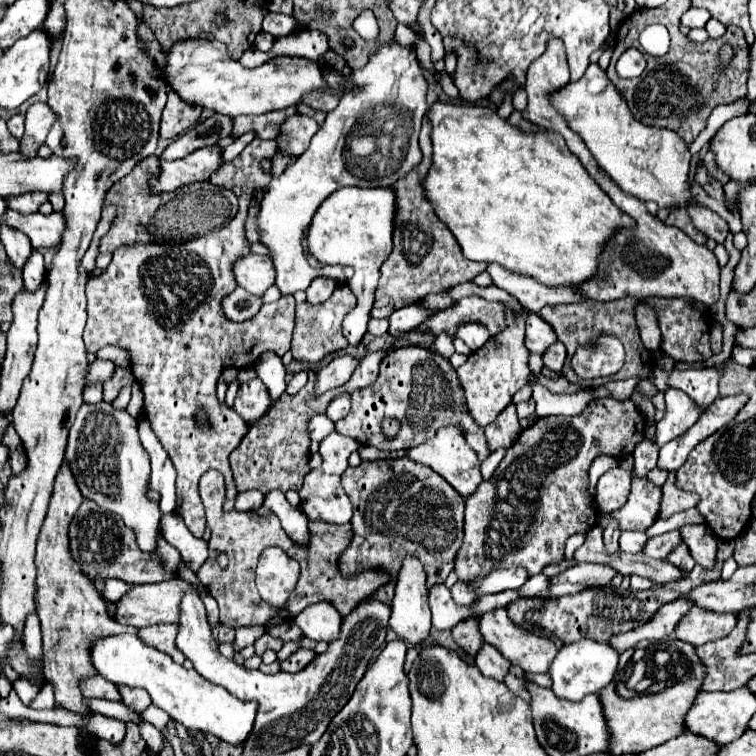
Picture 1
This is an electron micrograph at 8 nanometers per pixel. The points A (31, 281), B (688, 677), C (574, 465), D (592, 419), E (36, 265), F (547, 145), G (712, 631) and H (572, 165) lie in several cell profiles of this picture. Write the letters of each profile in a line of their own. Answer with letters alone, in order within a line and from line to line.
A E
B
C D
F H
G

